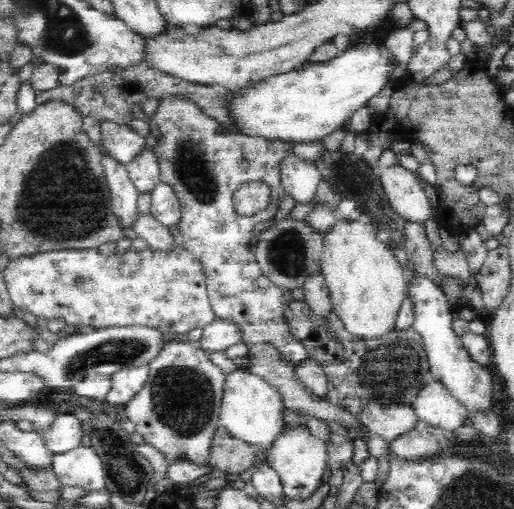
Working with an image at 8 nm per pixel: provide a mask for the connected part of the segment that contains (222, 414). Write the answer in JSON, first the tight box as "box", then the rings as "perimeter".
{"box":[219,367,288,450],"perimeter":[[[239,367],[225,374],[224,392],[219,410],[219,424],[238,440],[251,444],[255,449],[269,450],[274,438],[280,430],[288,425],[282,418],[285,406],[280,393],[267,380],[249,371],[247,367]]]}

